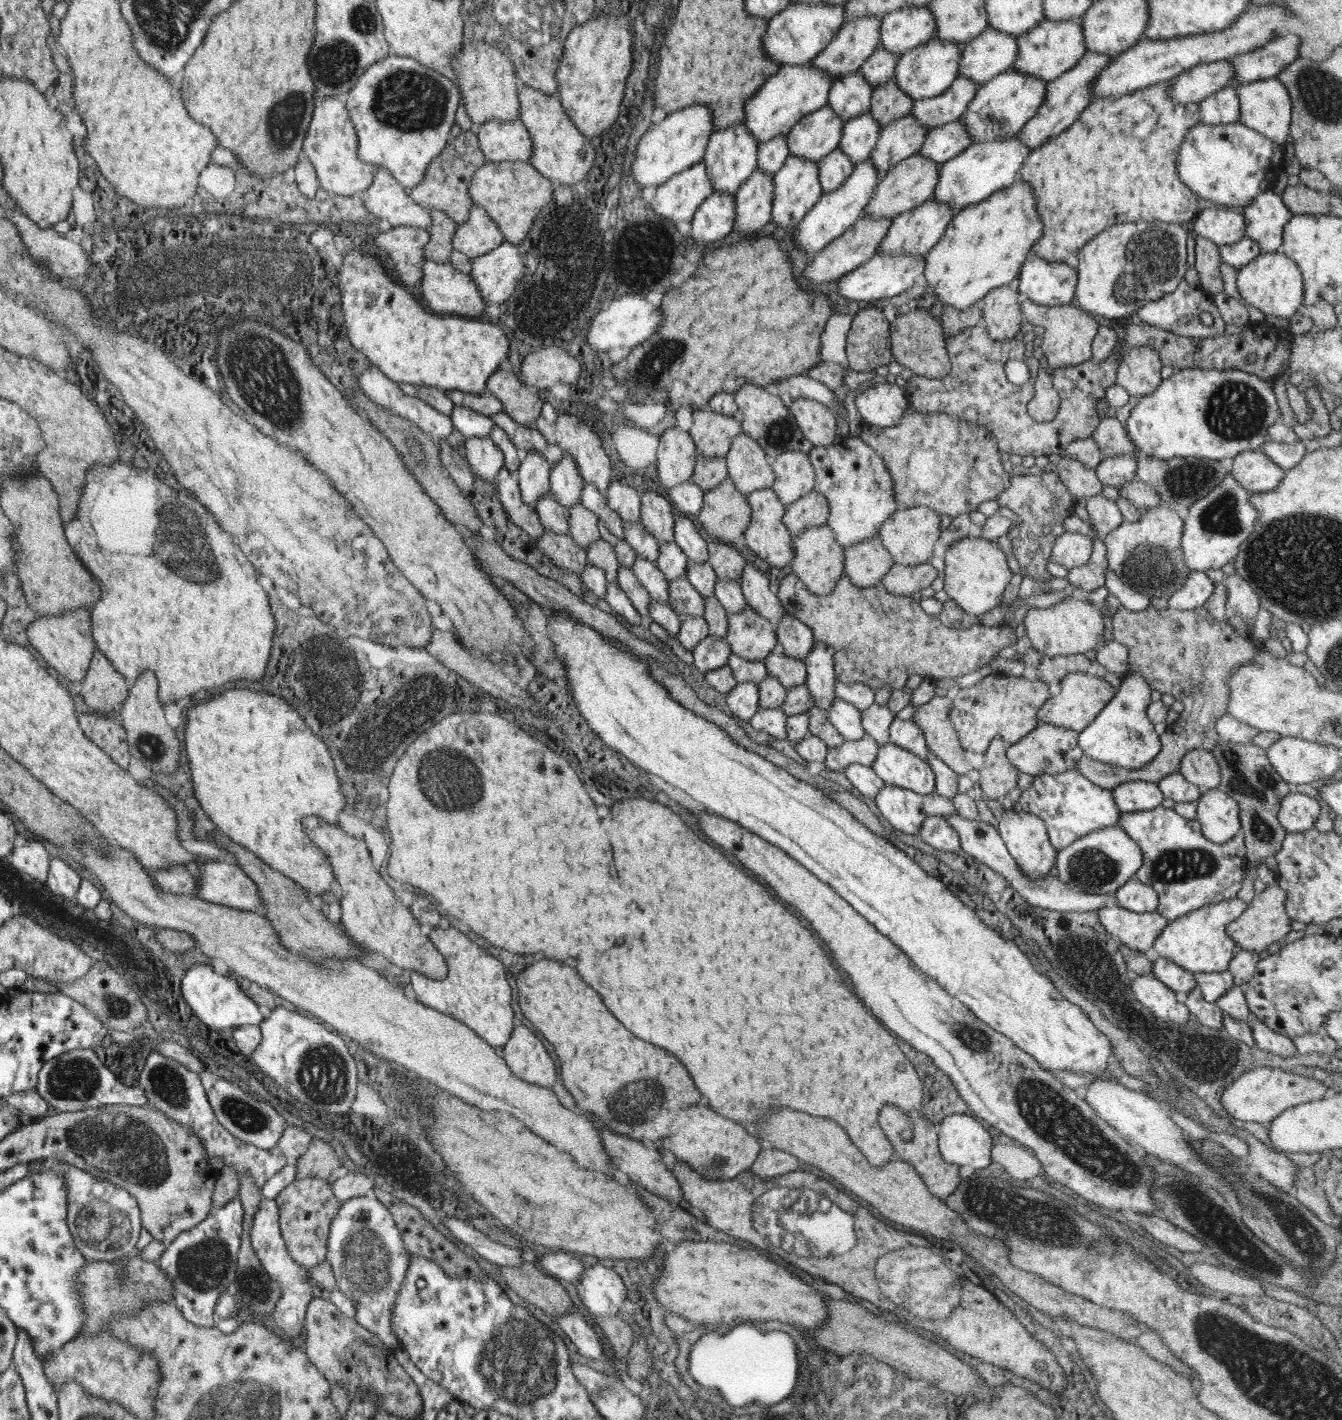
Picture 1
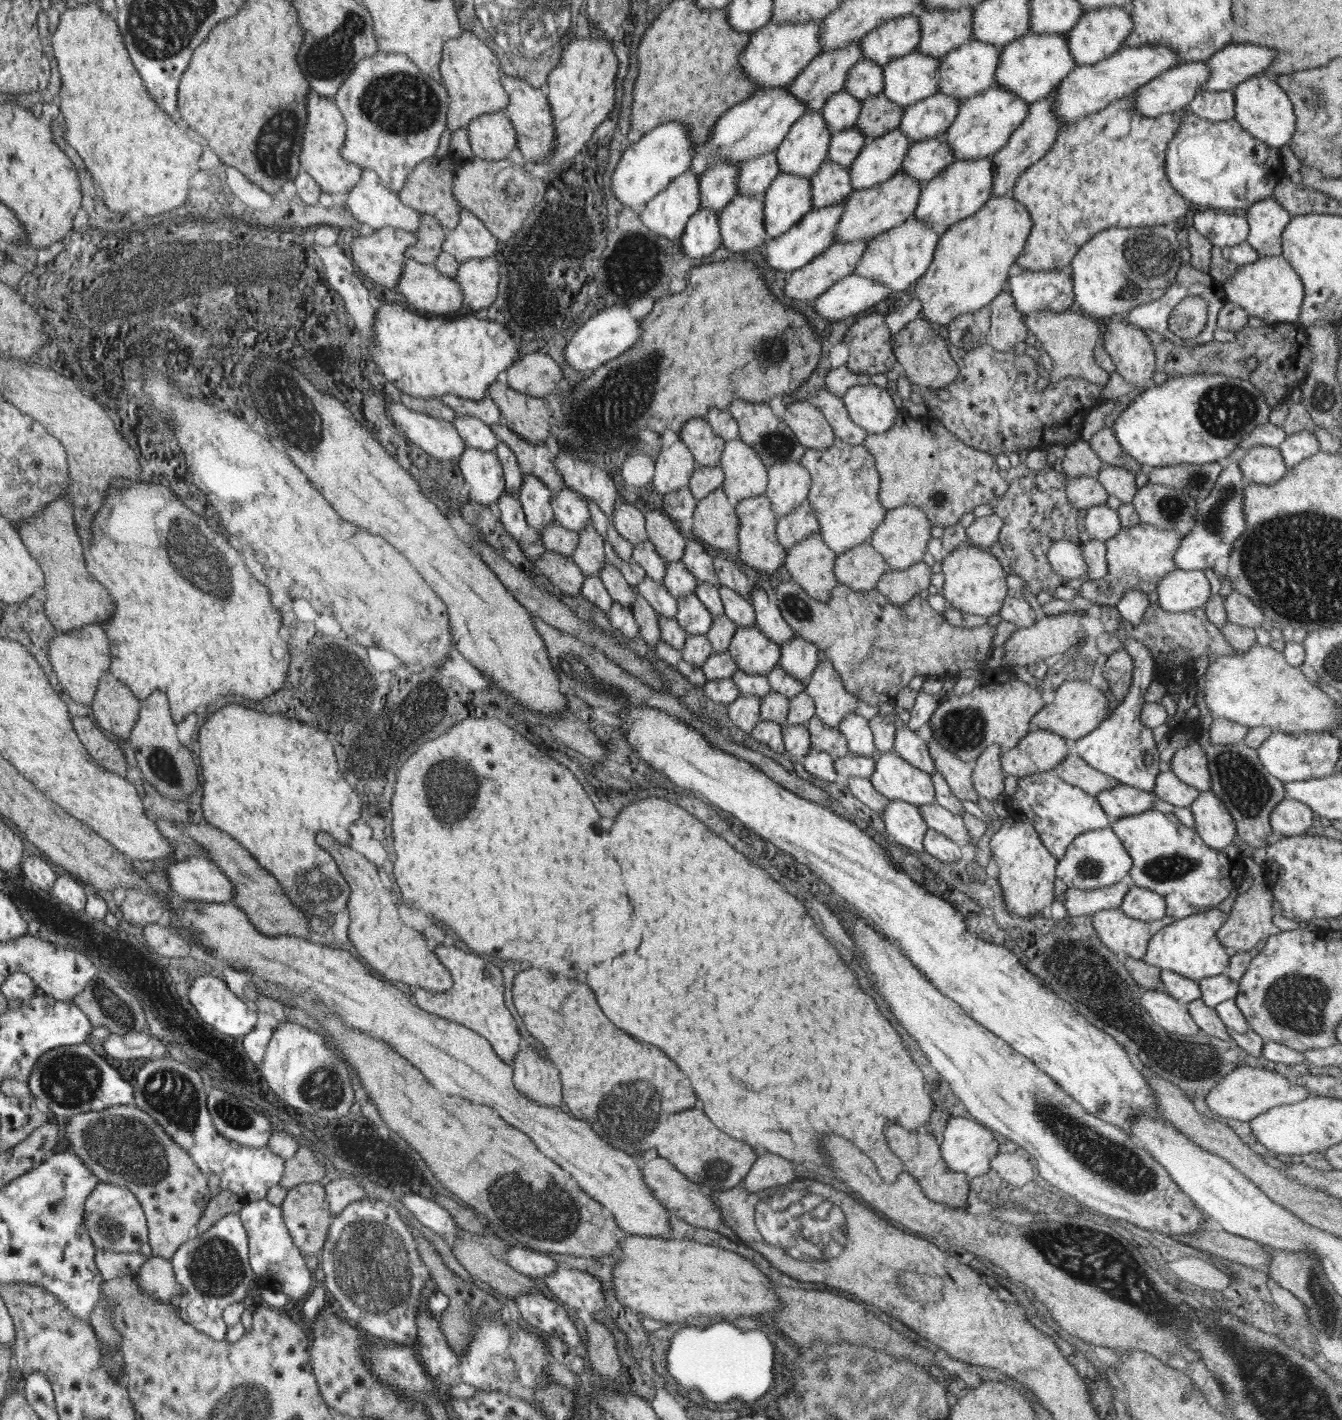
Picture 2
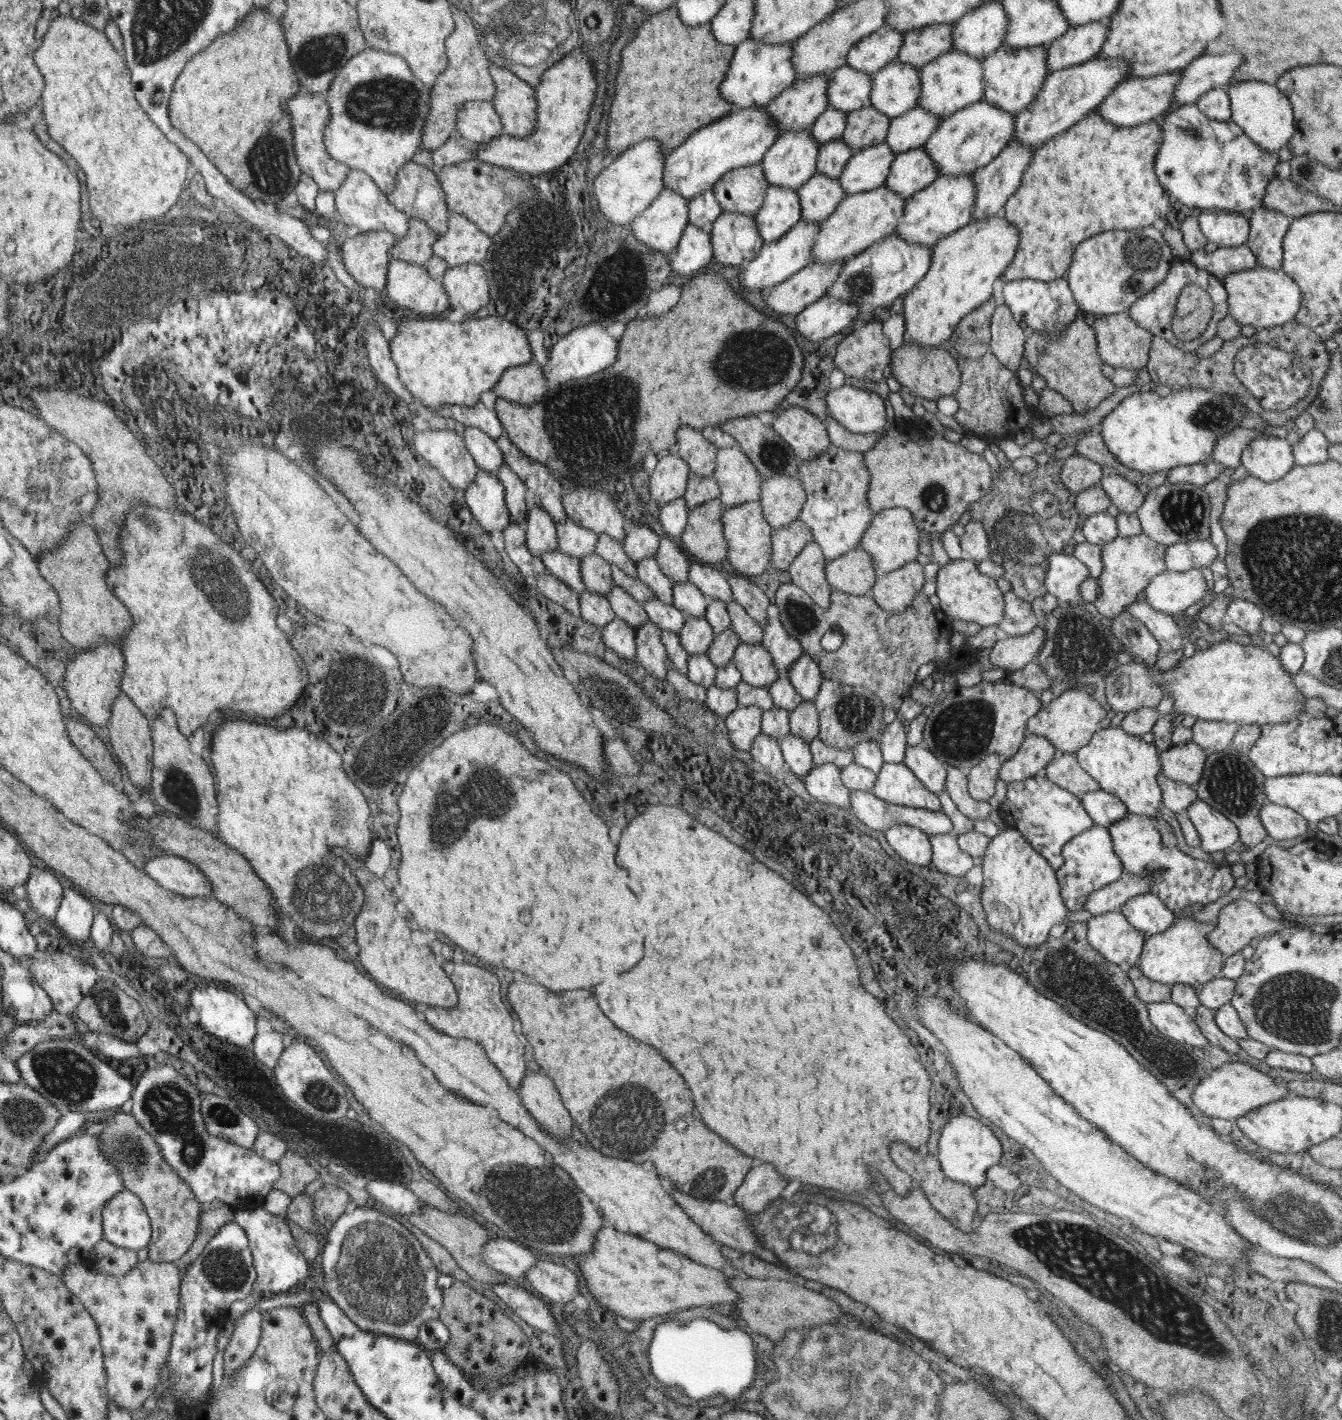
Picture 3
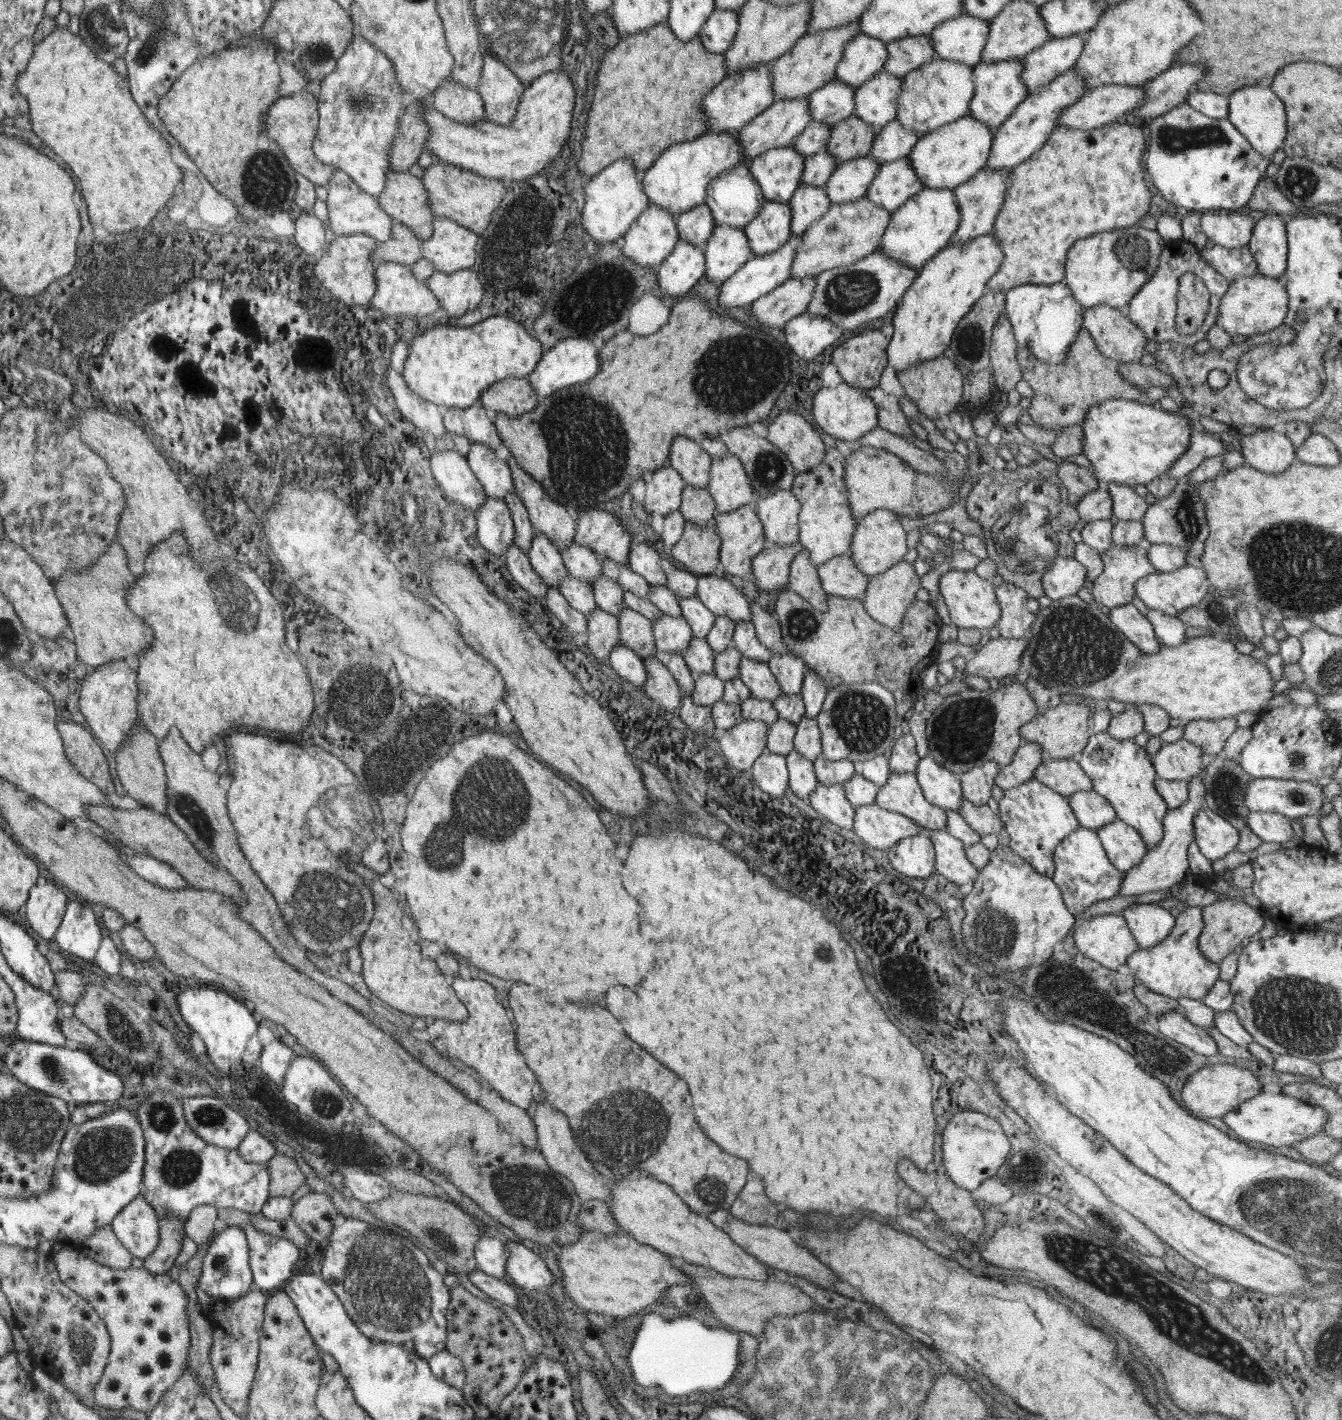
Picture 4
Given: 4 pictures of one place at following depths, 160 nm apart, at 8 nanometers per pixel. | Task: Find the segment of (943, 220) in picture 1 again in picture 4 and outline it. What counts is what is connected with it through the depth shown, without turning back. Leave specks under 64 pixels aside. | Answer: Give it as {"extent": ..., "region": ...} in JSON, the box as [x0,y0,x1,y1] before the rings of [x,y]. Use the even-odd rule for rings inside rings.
{"extent":[806,248,917,332],"region":[[[878,248],[859,261],[816,275],[817,285],[806,313],[810,317],[829,318],[833,325],[839,326],[844,332],[851,332],[864,324],[876,325],[901,302],[917,275],[916,269],[894,260],[886,253],[882,254]]]}

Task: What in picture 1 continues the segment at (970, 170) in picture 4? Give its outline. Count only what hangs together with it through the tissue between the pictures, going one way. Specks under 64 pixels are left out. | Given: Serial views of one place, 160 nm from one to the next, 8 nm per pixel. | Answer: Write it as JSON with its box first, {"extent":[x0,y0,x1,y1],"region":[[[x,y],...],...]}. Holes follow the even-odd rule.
{"extent":[961,68,1047,144],"region":[[[1010,68],[977,88],[976,97],[968,103],[968,109],[961,118],[964,130],[971,134],[971,144],[988,142],[992,139],[1002,140],[1005,137],[1016,135],[1036,115],[1041,104],[1045,101],[1046,86],[1047,83],[1044,80],[1030,78],[1028,74],[1020,74],[1020,72],[1016,72],[1016,69]]]}

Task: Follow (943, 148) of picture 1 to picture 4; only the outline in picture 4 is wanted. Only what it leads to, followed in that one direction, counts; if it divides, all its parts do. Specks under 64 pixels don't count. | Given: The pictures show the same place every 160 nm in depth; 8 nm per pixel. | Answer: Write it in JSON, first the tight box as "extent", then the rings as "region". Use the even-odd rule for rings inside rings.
{"extent":[865,157,923,213],"region":[[[904,157],[879,166],[865,197],[892,213],[923,189],[909,158]]]}

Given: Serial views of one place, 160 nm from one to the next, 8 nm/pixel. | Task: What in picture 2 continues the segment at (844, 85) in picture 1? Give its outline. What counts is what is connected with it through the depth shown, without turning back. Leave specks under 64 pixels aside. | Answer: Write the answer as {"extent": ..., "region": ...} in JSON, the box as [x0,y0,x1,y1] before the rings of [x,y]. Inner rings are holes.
{"extent":[821,89,861,135],"region":[[[844,89],[832,94],[831,98],[824,103],[821,112],[824,122],[830,128],[830,134],[834,135],[842,130],[855,127],[860,117],[861,103]]]}

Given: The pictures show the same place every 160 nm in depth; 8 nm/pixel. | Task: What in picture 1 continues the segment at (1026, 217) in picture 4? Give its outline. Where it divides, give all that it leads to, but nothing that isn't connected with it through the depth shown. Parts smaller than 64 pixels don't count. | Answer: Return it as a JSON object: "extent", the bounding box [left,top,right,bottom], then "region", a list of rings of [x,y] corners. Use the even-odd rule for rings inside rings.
{"extent":[1019,81,1200,268],"region":[[[1168,81],[1157,83],[1156,85],[1136,90],[1134,93],[1121,95],[1118,98],[1100,98],[1094,99],[1086,106],[1086,109],[1080,114],[1080,117],[1064,132],[1057,137],[1049,138],[1048,141],[1039,144],[1035,149],[1031,150],[1028,158],[1019,170],[1020,179],[1026,182],[1032,190],[1034,200],[1036,200],[1037,213],[1040,215],[1041,222],[1044,225],[1043,235],[1034,243],[1032,252],[1036,256],[1050,262],[1063,262],[1069,264],[1072,268],[1077,268],[1078,251],[1092,240],[1099,232],[1112,226],[1112,224],[1120,224],[1120,222],[1131,223],[1136,221],[1162,221],[1169,223],[1179,223],[1187,225],[1191,223],[1194,216],[1198,213],[1198,202],[1196,196],[1192,194],[1192,190],[1188,186],[1184,186],[1180,182],[1177,173],[1177,154],[1188,131],[1192,127],[1200,123],[1199,103],[1182,104],[1178,101],[1174,102],[1168,98]]]}

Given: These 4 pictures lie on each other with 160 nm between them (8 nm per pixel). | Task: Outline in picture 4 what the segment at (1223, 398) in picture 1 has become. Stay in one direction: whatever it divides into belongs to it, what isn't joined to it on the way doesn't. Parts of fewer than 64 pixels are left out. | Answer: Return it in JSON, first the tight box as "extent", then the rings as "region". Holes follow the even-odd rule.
{"extent":[1082,398,1199,488],"region":[[[1112,398],[1093,404],[1082,423],[1083,454],[1094,465],[1103,487],[1116,483],[1134,488],[1167,475],[1177,458],[1189,449],[1191,436],[1199,429],[1194,412],[1165,411],[1148,401]]]}

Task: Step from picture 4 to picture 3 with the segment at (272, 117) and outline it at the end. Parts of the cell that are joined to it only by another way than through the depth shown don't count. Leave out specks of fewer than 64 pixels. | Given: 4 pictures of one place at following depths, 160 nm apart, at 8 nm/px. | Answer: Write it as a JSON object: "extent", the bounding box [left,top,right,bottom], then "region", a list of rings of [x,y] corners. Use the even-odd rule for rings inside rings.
{"extent":[288,90,351,191],"region":[[[306,90],[292,97],[288,102],[288,114],[291,115],[291,125],[295,131],[295,149],[299,157],[300,166],[304,174],[313,178],[319,191],[336,191],[346,181],[351,167],[338,162],[328,154],[324,133],[327,130],[328,119],[331,118],[331,110],[324,93],[314,93]]]}

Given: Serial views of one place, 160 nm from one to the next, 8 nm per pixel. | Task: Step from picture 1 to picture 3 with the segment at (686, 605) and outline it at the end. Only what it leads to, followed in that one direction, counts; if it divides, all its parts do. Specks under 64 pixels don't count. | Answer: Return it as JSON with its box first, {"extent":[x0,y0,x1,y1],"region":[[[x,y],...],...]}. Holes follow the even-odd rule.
{"extent":[679,615,715,655],"region":[[[685,615],[684,626],[679,630],[682,646],[690,655],[705,653],[715,637],[714,631],[705,616]]]}

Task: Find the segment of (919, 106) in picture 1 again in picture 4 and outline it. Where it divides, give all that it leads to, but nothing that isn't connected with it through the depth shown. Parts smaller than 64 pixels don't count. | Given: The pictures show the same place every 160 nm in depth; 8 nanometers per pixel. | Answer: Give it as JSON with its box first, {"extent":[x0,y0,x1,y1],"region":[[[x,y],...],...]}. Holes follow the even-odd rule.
{"extent":[870,119,919,166],"region":[[[896,119],[892,120],[877,132],[870,155],[875,156],[879,166],[907,157],[919,137],[914,130],[900,126]]]}

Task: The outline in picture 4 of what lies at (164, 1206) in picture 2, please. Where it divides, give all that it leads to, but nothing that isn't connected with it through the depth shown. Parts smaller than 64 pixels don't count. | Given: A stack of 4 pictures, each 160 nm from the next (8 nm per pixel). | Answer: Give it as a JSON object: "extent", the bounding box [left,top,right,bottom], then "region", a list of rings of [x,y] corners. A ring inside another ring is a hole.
{"extent":[143,1217,185,1274],"region":[[[178,1217],[159,1219],[161,1227],[158,1248],[145,1258],[143,1267],[152,1274],[166,1274],[173,1267],[183,1250],[185,1226]]]}

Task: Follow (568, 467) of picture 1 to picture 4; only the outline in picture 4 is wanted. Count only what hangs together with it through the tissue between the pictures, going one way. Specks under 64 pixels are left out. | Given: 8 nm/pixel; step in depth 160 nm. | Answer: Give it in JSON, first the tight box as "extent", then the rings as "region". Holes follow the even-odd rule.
{"extent":[560,542,603,586],"region":[[[570,542],[570,546],[562,550],[560,555],[562,555],[567,572],[573,577],[589,582],[591,586],[603,574],[597,554],[586,546],[578,546],[575,542]]]}

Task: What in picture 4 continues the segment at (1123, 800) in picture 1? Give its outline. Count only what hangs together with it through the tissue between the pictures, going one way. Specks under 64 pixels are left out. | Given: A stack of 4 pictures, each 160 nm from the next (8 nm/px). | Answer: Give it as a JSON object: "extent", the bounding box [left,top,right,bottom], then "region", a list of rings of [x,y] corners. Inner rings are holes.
{"extent":[1069,790,1117,831],"region":[[[1094,790],[1075,792],[1069,801],[1080,827],[1096,831],[1117,820],[1116,809],[1110,801]]]}

